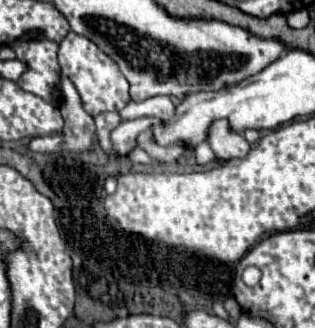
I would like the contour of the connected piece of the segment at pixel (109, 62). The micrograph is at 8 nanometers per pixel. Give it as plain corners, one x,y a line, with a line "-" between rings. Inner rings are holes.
70,32
62,42
60,42
60,50
58,50
58,62
60,62
60,70
62,74
66,74
72,84
76,86
80,98
82,98
82,104
84,104
84,110
90,114
90,116
98,116
100,112
106,112
106,110
122,110
128,102
130,102
130,94
128,94
128,80
124,78
124,74
120,72
118,64
108,56
104,54
92,40
88,40
86,36
80,36
80,34
74,34

